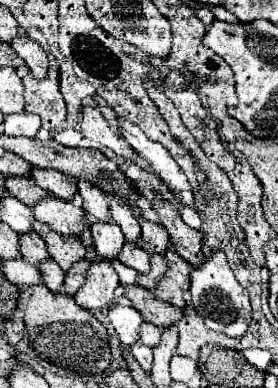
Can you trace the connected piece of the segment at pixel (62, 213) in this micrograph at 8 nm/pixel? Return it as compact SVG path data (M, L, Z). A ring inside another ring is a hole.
M46 195L40 199L32 209L34 219L48 223L52 231L68 237L68 235L80 235L80 231L88 229L86 213L84 209L72 205L72 201L64 201L54 195Z

